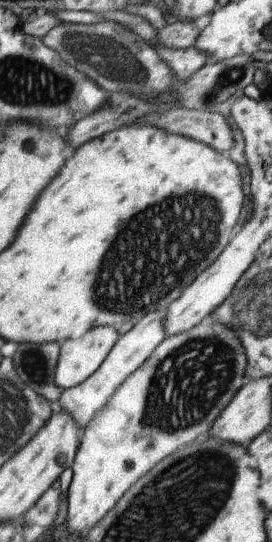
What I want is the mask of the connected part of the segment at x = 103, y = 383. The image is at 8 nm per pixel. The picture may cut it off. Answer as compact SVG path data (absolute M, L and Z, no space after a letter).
M151 312L145 314L139 321L135 321L132 328L122 333L118 340L112 345L106 358L100 363L96 370L87 376L80 384L69 389L63 389L59 399L53 407L70 414L73 421L79 428L79 434L88 424L90 417L98 410L106 399L114 392L114 389L131 373L137 366L140 366L150 353L162 342L165 337L165 326L163 320L165 312Z

